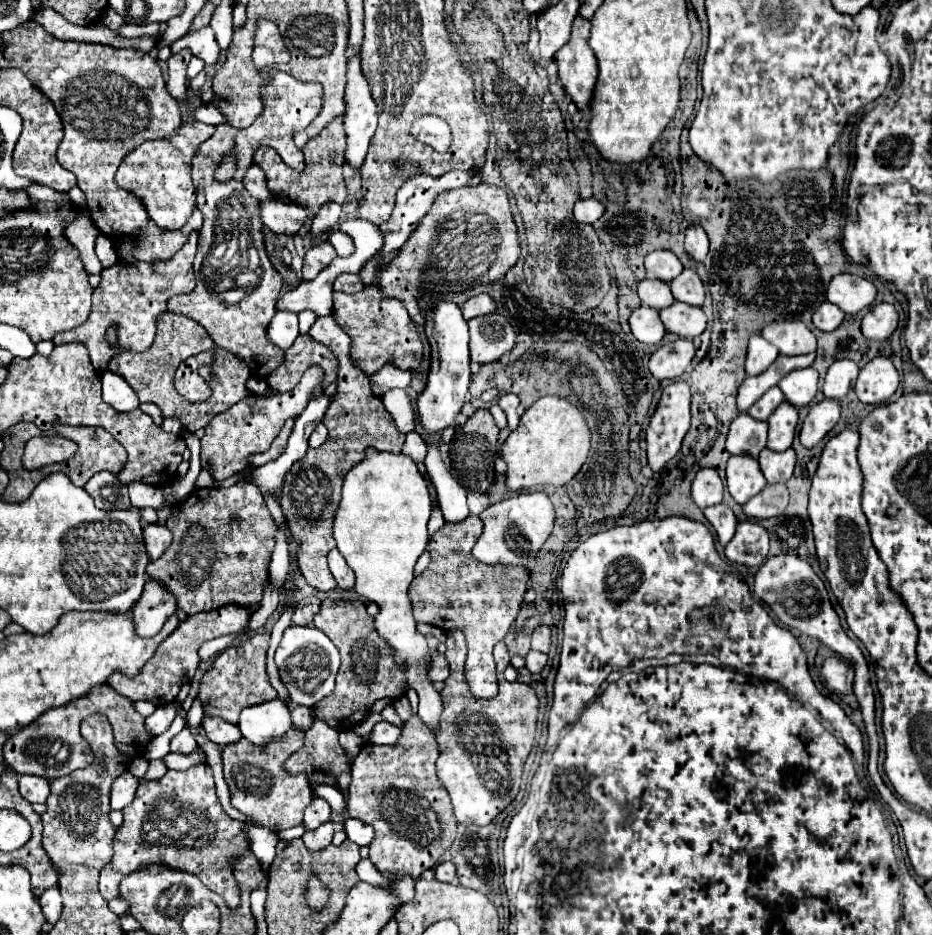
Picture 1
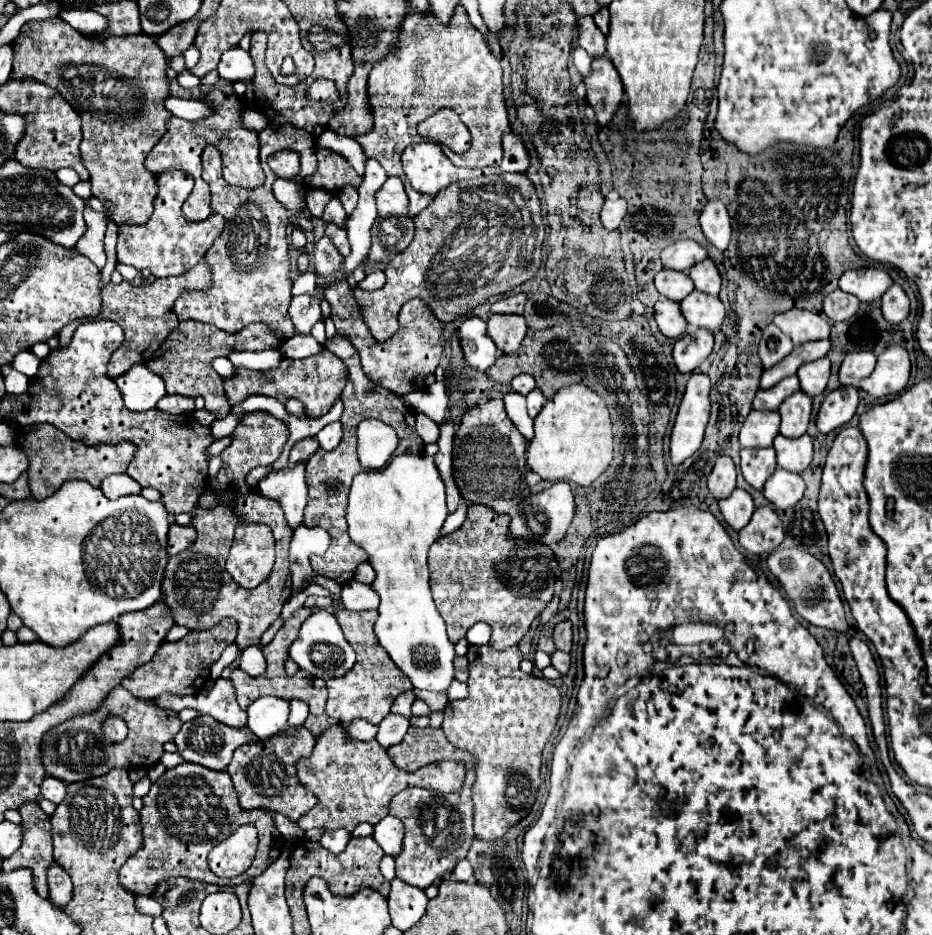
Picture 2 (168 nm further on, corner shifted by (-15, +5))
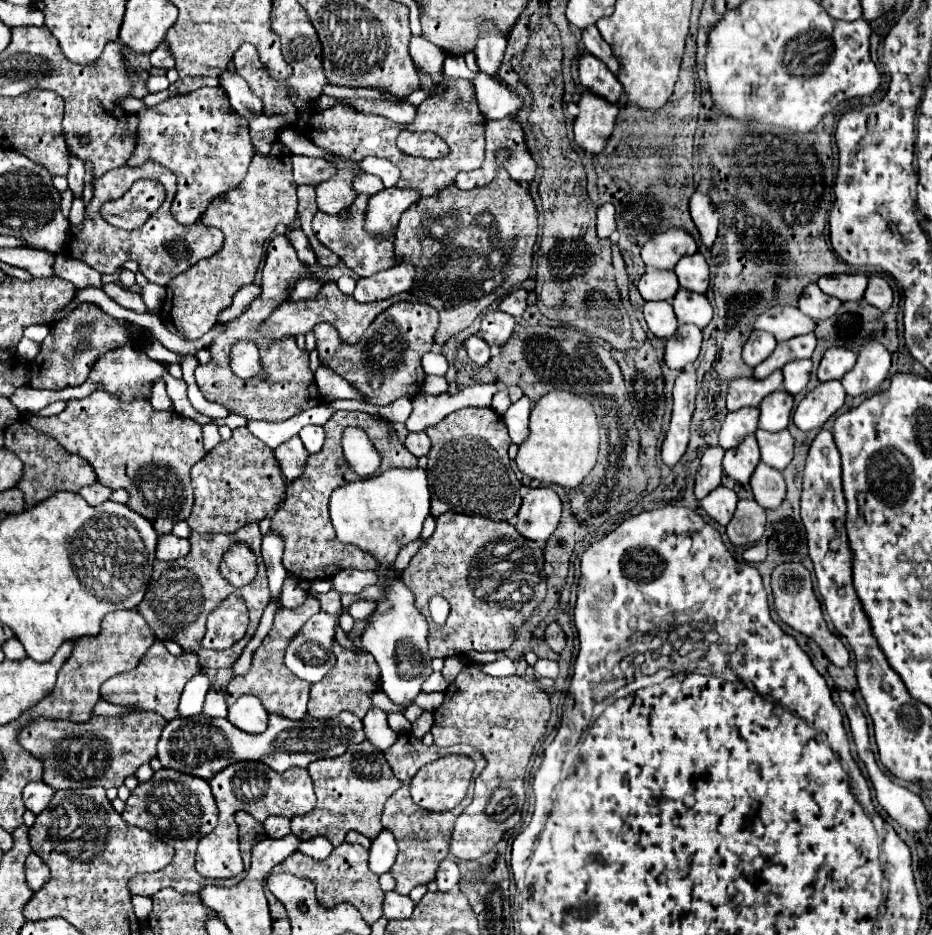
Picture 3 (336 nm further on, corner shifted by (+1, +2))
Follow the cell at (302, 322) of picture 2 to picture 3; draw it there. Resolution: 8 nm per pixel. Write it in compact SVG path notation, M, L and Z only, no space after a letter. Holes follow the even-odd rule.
M318 278L298 280L296 288L292 290L290 300L308 300L308 298L314 298L316 292L318 292L322 286L324 286L324 280L318 280Z

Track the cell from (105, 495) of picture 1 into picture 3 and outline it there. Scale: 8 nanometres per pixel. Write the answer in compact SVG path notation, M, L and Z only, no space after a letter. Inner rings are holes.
M92 484L92 486L84 486L82 490L80 490L80 496L90 504L90 506L98 506L98 504L102 504L102 502L106 502L108 498L110 498L110 488L104 488L102 484Z

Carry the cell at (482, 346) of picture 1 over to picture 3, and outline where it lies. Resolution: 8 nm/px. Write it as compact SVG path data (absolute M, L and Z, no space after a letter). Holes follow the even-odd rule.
M490 310L482 318L480 336L490 346L504 346L508 342L508 338L512 336L514 326L516 326L516 320L510 314L504 314L502 310Z

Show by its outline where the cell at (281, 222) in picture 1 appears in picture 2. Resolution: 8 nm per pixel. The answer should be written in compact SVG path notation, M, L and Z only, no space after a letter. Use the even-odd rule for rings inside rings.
M332 197L332 201L324 207L322 221L326 221L326 223L336 223L336 225L344 227L344 223L346 223L346 213L344 213L344 207L340 205L340 199L338 199L338 197Z

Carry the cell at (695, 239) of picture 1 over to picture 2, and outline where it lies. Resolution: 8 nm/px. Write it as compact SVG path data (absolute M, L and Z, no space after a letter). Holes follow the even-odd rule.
M708 201L702 215L700 225L704 237L718 249L724 251L730 243L730 217L726 211L726 205L722 201Z

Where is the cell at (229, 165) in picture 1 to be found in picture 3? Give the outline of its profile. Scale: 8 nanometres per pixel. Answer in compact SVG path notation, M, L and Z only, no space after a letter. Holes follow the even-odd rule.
M200 88L196 92L188 94L176 94L166 98L154 108L144 108L138 112L138 128L136 128L136 148L132 156L128 158L128 166L140 166L146 160L156 160L158 164L170 168L178 176L178 192L172 202L172 216L184 224L196 224L202 216L202 212L208 208L208 204L232 190L244 180L248 164L252 160L252 142L248 136L248 124L236 116L232 106L228 104L228 96L224 88Z

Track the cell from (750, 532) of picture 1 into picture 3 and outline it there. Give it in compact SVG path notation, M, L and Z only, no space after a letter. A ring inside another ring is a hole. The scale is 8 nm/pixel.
M738 500L738 508L726 526L726 534L734 546L752 546L760 540L766 528L766 512L764 508L752 500Z

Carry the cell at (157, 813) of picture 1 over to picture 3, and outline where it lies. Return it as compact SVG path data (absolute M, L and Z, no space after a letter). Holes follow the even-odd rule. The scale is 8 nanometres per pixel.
M164 768L154 772L154 776L148 782L138 784L132 790L130 798L126 800L122 820L132 824L132 826L138 826L138 828L144 828L144 830L156 834L160 840L164 840L166 844L170 844L176 850L176 856L174 856L172 864L168 864L164 870L154 872L154 874L138 874L128 882L130 892L132 894L142 894L142 896L154 896L160 888L174 888L176 892L196 894L206 884L234 886L240 880L244 880L244 876L250 868L250 850L252 850L252 846L258 840L264 838L262 824L258 824L248 812L238 812L236 814L236 824L238 824L238 840L240 840L240 854L242 854L242 860L244 860L244 872L240 872L234 878L216 878L216 880L212 880L212 878L208 880L208 878L200 876L194 868L194 854L196 854L198 840L216 828L218 808L216 808L214 796L212 796L210 786L208 786L206 780L200 780L196 776L186 776L182 772L176 772L176 770L164 770Z

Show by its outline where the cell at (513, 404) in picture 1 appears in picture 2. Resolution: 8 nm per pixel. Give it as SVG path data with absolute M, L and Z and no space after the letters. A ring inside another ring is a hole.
M532 389L532 393L526 395L526 401L528 401L528 415L530 417L536 417L538 411L542 409L542 405L546 403L544 395L540 393L540 389Z

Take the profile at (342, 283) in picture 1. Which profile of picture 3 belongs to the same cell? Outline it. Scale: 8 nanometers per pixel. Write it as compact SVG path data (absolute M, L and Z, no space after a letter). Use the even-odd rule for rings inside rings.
M404 262L394 268L388 268L384 272L378 272L370 278L360 278L356 282L354 298L358 302L374 302L374 300L386 300L394 294L406 292L406 284L412 278L412 264Z

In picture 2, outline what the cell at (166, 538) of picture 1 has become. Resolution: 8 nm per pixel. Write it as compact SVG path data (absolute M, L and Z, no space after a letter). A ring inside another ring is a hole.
M170 525L168 531L168 553L176 555L192 545L196 539L196 529L194 527L182 527L182 525Z

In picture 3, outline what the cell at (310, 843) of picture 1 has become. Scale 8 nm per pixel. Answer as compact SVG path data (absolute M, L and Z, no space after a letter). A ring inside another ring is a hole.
M316 836L316 838L308 840L308 842L300 842L300 848L298 848L298 850L300 850L302 854L314 858L314 860L324 860L324 858L330 856L332 848L334 848L334 846L332 846L324 836Z

